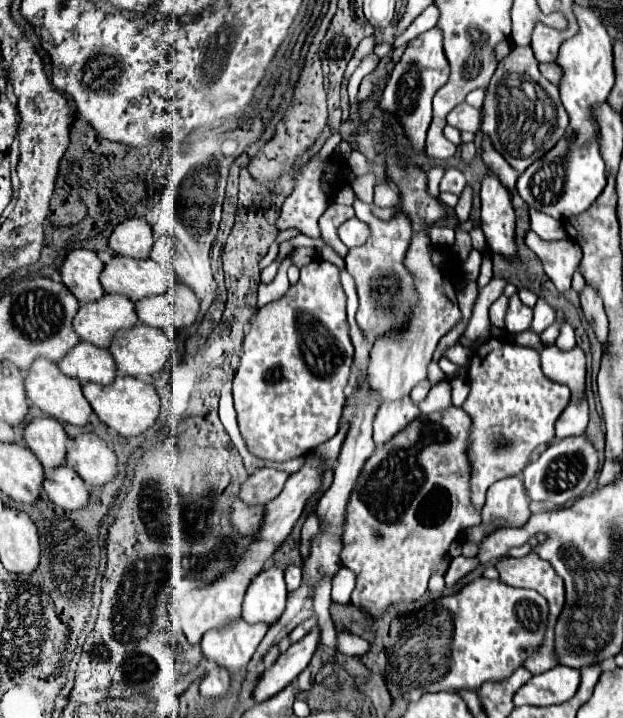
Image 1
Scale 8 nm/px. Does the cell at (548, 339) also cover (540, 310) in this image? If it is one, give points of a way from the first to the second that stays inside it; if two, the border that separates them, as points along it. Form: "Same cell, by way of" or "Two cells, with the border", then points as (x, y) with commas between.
Two cells, with the border (540, 336), (548, 326), (551, 326), (558, 320), (557, 312)

